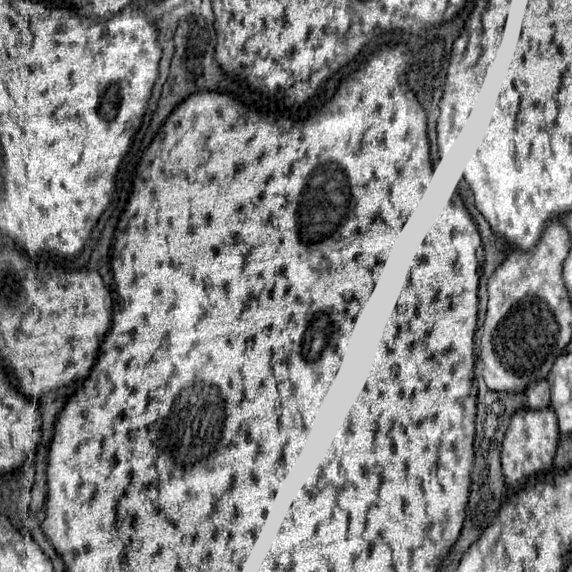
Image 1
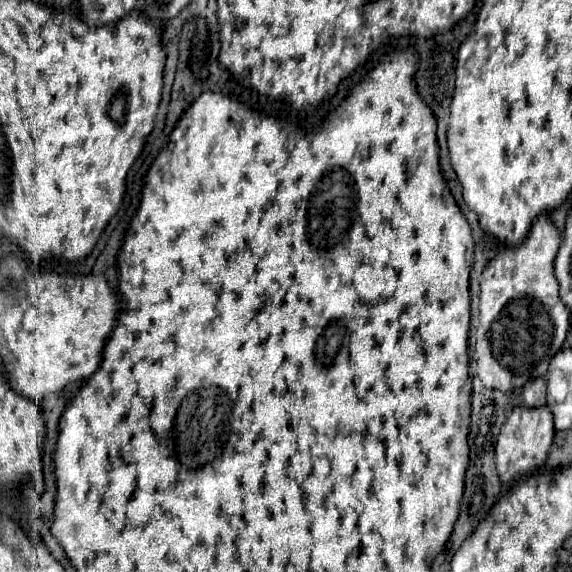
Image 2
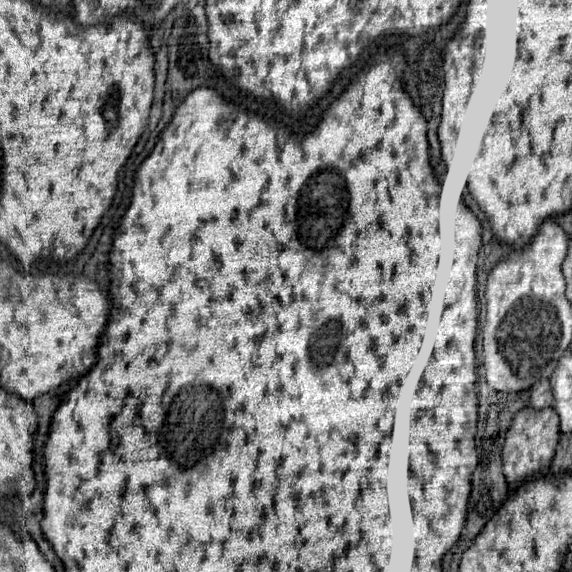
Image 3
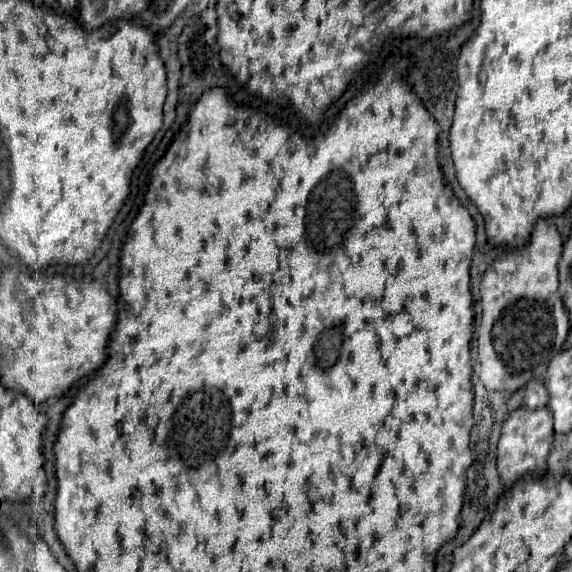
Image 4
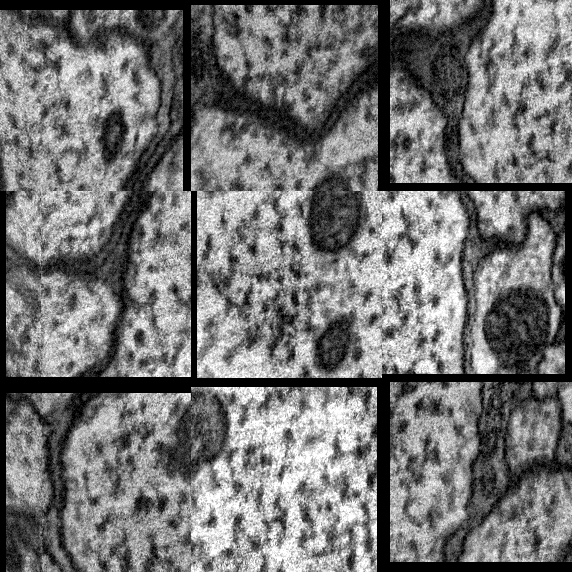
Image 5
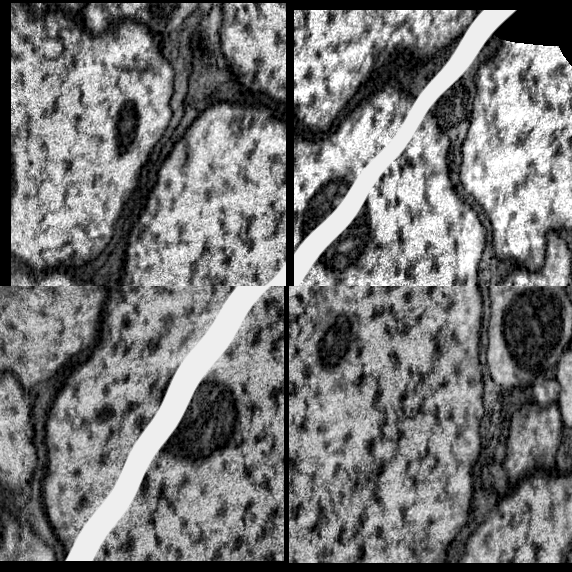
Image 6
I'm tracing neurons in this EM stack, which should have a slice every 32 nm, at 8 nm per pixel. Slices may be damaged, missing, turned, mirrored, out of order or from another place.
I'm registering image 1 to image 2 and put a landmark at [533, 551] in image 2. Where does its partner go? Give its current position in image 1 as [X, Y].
[540, 554]

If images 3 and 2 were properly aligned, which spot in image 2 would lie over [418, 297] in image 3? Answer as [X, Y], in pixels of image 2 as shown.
[423, 298]

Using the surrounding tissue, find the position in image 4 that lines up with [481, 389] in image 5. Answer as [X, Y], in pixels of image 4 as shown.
[473, 400]

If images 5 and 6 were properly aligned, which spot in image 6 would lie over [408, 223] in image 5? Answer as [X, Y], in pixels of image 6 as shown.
[427, 244]

